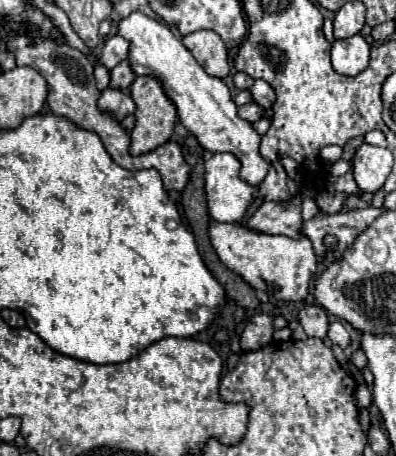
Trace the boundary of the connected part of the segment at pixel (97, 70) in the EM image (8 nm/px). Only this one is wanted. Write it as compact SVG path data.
M100 63L94 67L94 77L96 77L96 87L100 91L108 87L108 83L110 83L110 71L106 67L102 67Z

